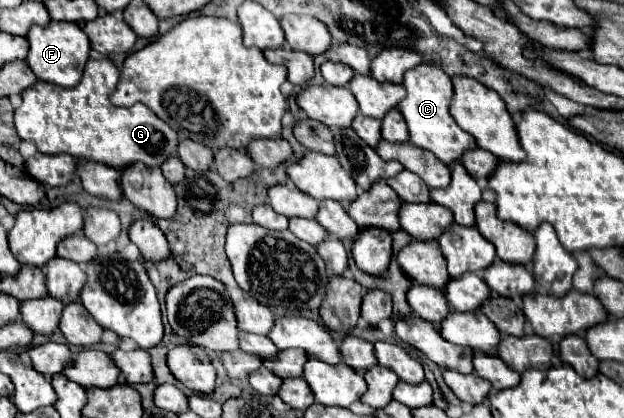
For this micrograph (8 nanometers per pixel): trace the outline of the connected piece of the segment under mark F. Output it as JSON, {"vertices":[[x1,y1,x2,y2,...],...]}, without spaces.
{"vertices":[[50,21,46,27,32,25,30,31,26,33,26,39,30,43,30,51,26,55,26,61,40,81,56,83,60,87,78,85,84,65,88,61,90,45,88,45,88,37,84,37,84,31,76,23]]}

